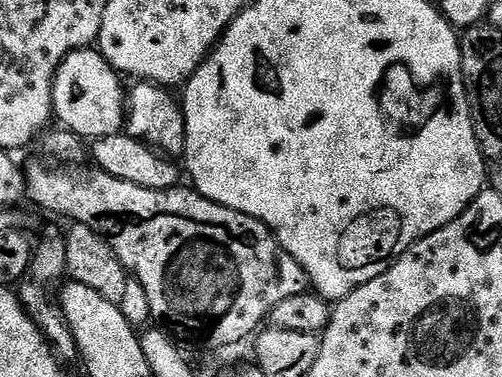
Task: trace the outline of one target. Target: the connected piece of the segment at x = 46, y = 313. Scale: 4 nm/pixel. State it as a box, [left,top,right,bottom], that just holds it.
[18,227,77,361]

